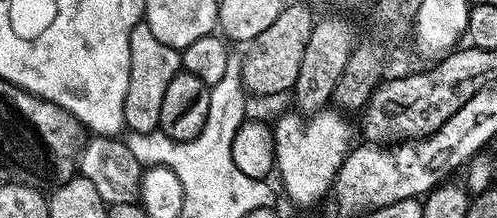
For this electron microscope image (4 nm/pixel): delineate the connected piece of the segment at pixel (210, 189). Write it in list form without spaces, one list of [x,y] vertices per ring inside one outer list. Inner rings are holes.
[[[230,58],[226,62],[226,70],[223,71],[222,78],[218,82],[214,82],[213,84],[211,84],[211,86],[207,89],[206,111],[203,113],[202,123],[195,135],[193,135],[191,138],[184,138],[188,140],[171,140],[173,137],[169,135],[169,133],[159,130],[155,132],[128,132],[126,136],[126,143],[130,150],[130,154],[133,155],[133,158],[140,166],[161,164],[164,167],[168,167],[169,164],[172,164],[170,170],[176,168],[174,174],[178,176],[179,182],[184,180],[182,184],[182,190],[188,188],[188,196],[192,196],[192,200],[204,200],[204,196],[220,196],[220,168],[224,168],[224,172],[228,172],[228,176],[232,176],[232,172],[237,172],[238,170],[237,167],[228,168],[228,140],[233,142],[235,132],[238,130],[240,124],[244,123],[244,121],[246,120],[246,115],[244,115],[244,96],[246,97],[246,92],[245,89],[242,87],[242,81],[240,79],[240,60],[236,58]]]

